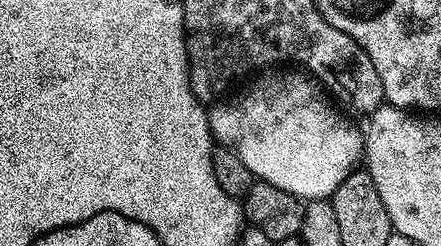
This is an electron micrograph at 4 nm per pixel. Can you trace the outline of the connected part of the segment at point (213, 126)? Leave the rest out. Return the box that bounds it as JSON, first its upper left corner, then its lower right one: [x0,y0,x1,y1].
[208,69,364,201]

